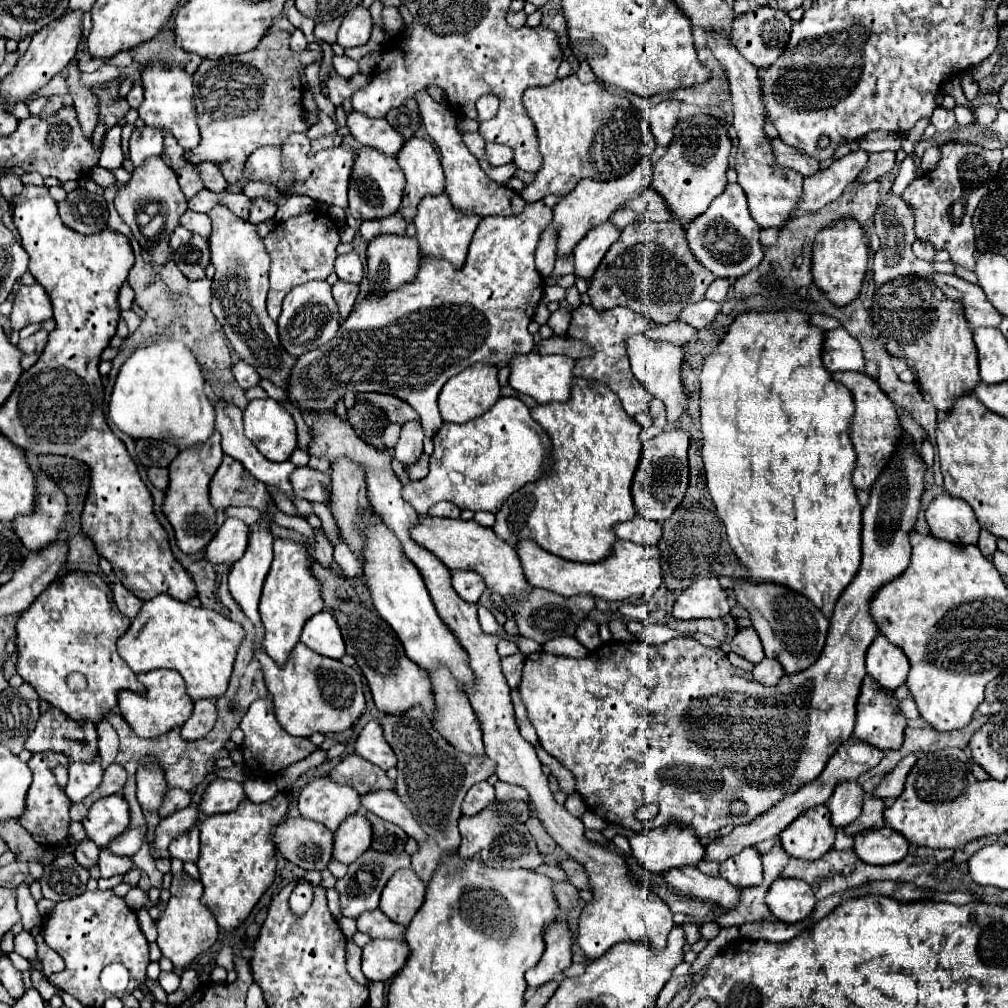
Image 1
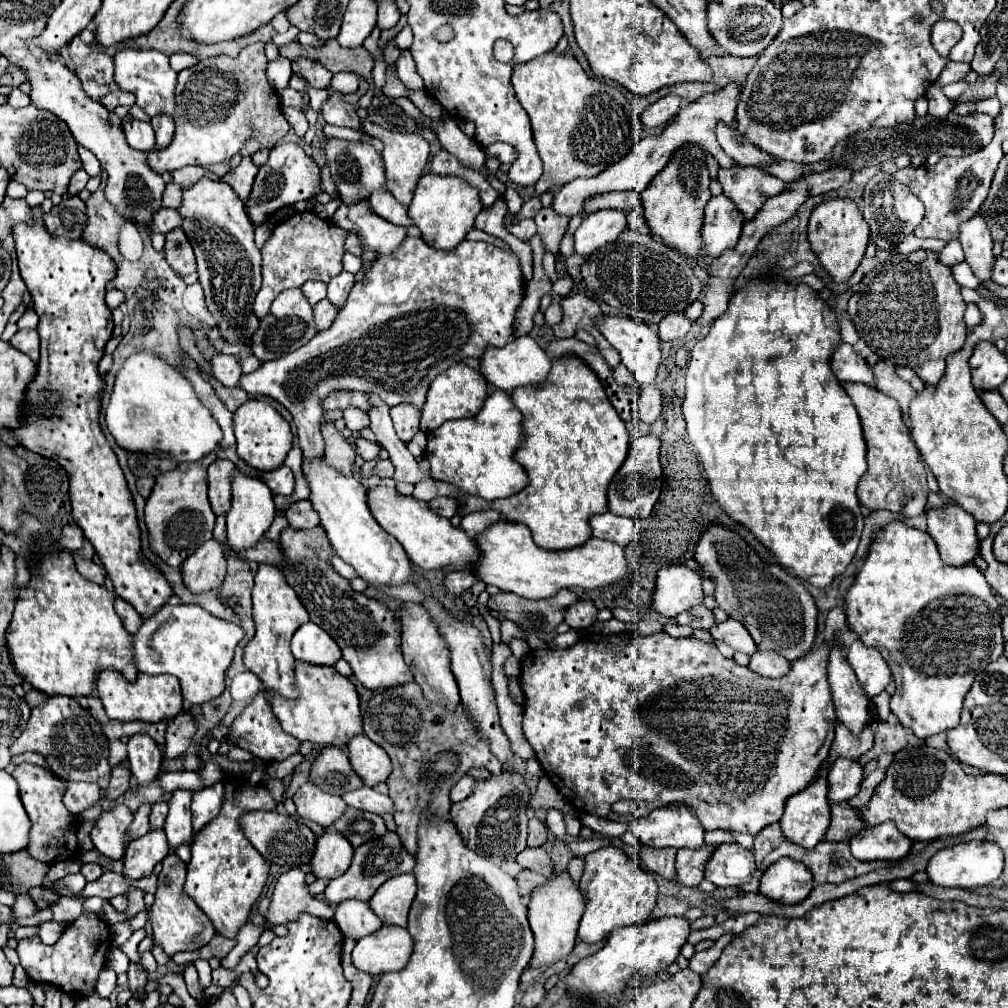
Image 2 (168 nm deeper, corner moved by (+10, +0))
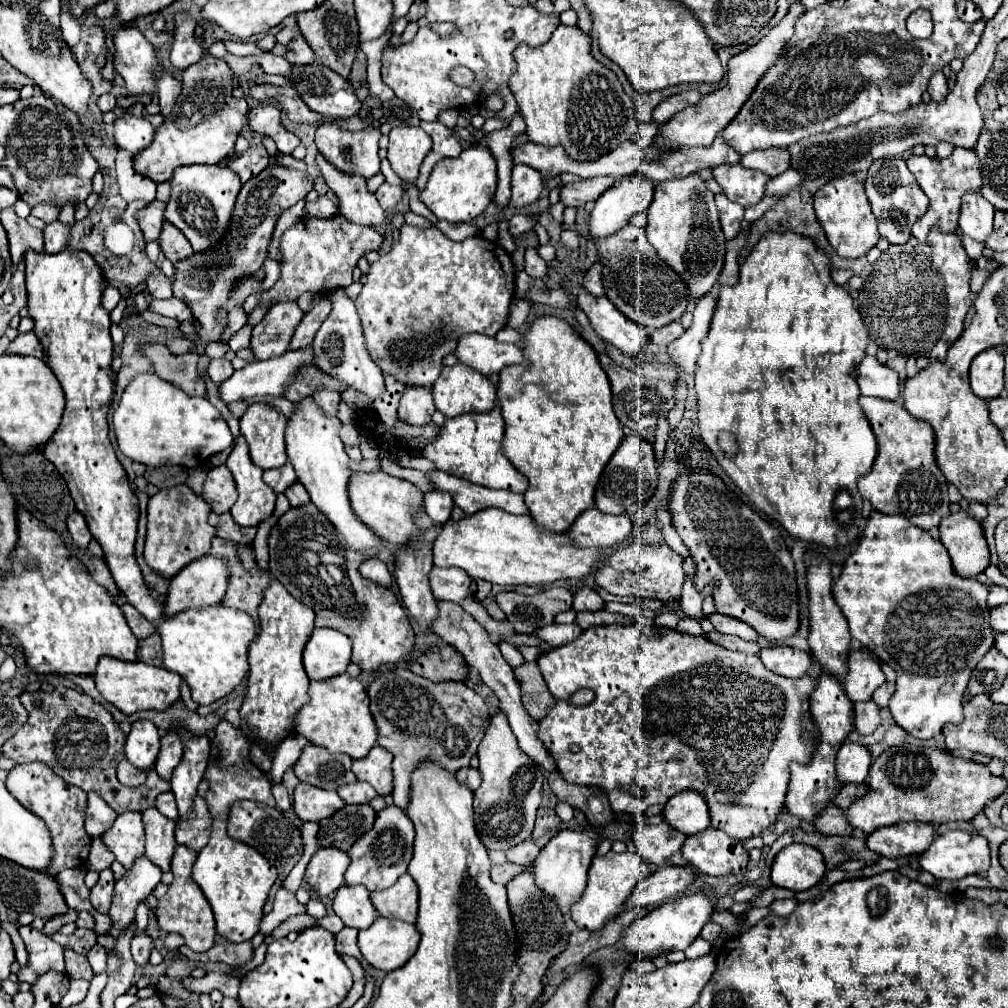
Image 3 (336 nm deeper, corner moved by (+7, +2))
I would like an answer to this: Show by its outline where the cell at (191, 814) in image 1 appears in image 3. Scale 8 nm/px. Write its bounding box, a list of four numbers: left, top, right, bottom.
[108,857,162,937]

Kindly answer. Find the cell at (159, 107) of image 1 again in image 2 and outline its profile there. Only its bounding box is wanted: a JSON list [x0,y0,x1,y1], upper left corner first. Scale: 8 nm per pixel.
[115,49,177,115]

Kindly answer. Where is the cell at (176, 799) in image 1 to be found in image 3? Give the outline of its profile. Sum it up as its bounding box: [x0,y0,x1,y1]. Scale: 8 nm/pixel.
[142,808,176,871]

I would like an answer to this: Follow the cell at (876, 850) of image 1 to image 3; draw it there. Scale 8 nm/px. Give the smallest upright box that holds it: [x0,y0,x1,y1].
[866,823,934,859]

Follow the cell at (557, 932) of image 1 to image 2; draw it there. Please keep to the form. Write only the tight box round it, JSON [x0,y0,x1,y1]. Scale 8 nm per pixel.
[529,871,583,967]

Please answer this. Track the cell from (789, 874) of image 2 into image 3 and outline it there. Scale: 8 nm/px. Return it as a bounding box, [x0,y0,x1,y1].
[772,845,826,891]

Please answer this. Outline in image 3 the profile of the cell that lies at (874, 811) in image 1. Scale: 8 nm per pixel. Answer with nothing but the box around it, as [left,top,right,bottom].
[814,805,852,835]

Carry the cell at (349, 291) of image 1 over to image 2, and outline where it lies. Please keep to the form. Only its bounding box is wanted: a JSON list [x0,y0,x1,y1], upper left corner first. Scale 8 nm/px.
[313,299,339,331]

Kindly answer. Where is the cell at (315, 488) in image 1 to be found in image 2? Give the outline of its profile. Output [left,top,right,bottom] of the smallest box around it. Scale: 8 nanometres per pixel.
[263,465,295,497]

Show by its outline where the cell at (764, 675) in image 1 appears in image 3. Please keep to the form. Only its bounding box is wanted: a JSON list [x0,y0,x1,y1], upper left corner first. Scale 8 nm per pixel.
[760,645,812,679]

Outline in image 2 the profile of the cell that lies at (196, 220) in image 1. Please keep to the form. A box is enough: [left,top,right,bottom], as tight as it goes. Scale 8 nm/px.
[153,209,181,233]

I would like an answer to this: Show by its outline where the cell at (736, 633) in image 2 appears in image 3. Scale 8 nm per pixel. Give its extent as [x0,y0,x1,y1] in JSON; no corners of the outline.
[708,613,758,641]

